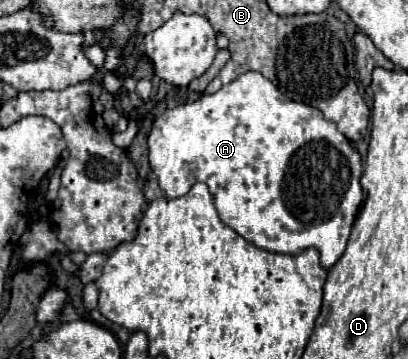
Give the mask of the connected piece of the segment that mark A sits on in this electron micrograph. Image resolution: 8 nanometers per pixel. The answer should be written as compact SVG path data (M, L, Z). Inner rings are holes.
M245 72L215 94L203 94L199 100L171 108L157 118L149 134L149 164L165 196L179 198L189 192L191 184L203 182L215 198L219 218L247 242L281 254L299 254L305 248L315 248L321 256L321 266L327 270L343 256L353 220L363 202L359 184L363 174L361 154L337 130L335 122L323 118L319 108L285 98L259 72Z

